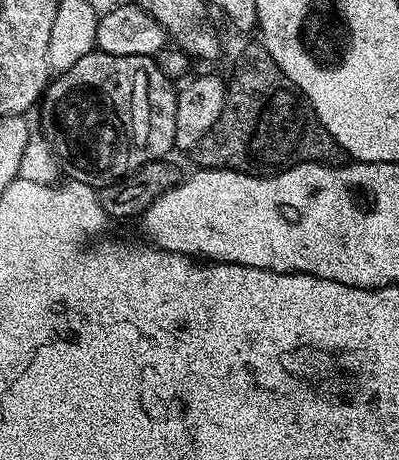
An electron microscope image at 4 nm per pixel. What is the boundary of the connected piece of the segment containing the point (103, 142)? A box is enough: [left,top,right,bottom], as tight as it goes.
[41,52,177,186]

